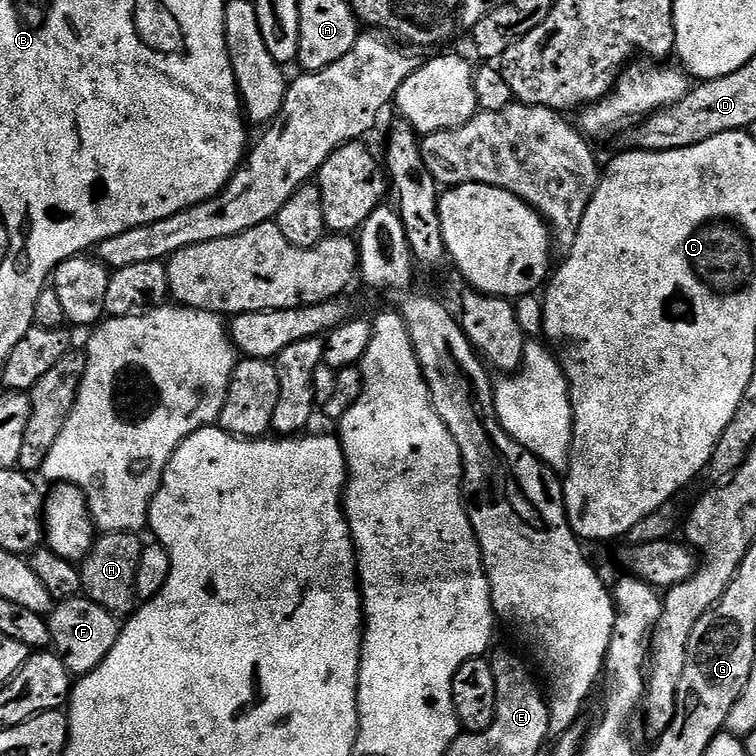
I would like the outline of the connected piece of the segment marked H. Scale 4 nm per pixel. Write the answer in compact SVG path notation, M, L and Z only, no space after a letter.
M106 532L97 535L87 556L78 564L83 595L117 618L131 616L138 607L138 558L142 558L145 546L145 541L140 538L135 532Z

